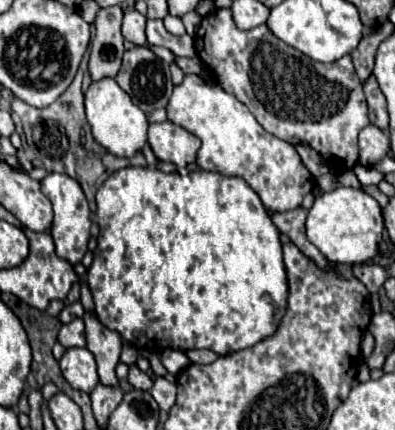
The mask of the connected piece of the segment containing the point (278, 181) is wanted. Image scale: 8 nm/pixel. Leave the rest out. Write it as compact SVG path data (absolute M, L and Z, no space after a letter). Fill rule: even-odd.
M196 74L184 76L184 82L174 88L166 110L170 122L180 124L200 138L202 146L196 162L204 170L244 178L262 198L268 212L286 212L298 208L302 198L314 188L314 176L306 170L294 146L266 132L252 112L232 94L224 92L218 84L210 86Z

